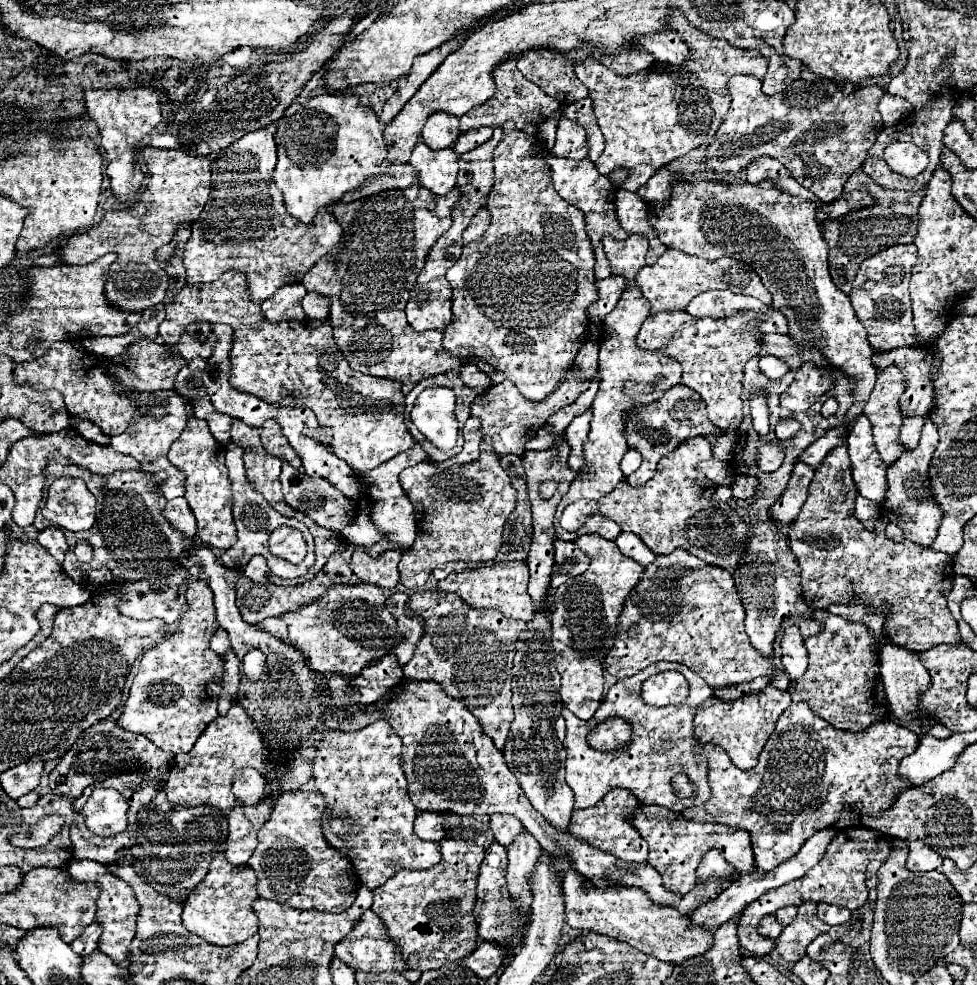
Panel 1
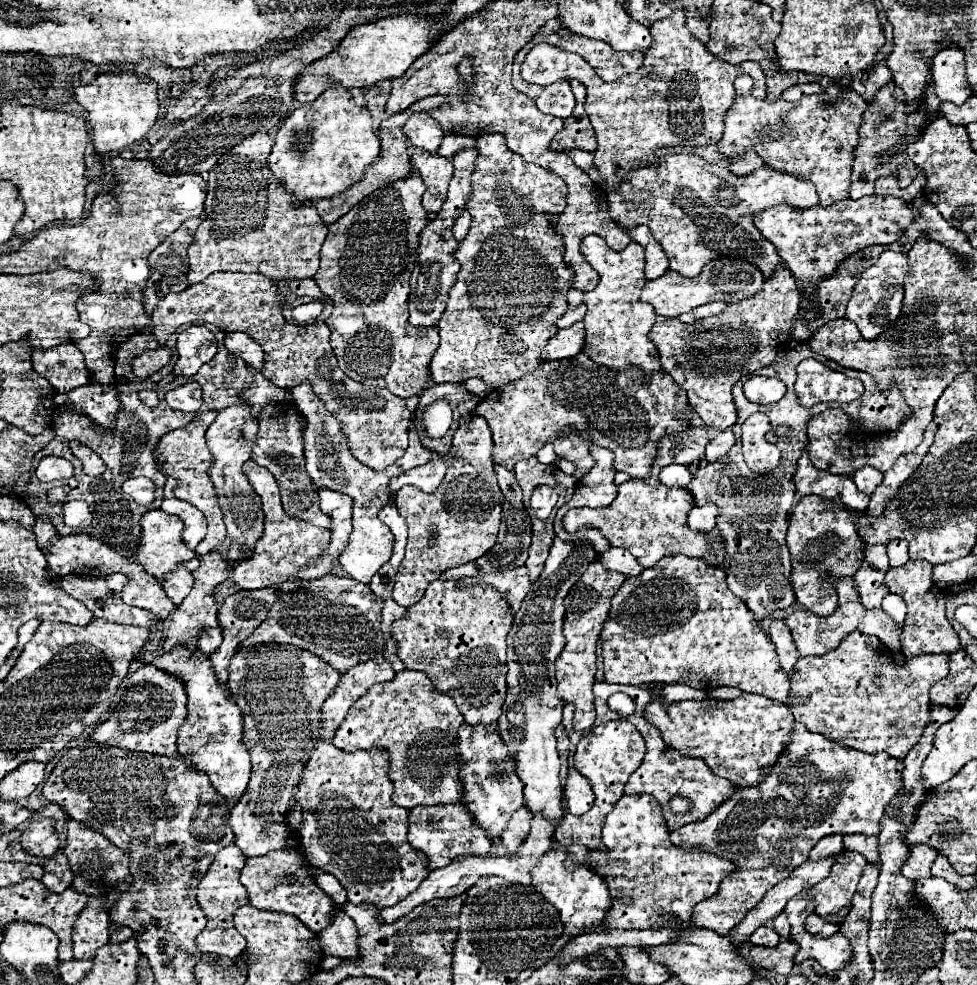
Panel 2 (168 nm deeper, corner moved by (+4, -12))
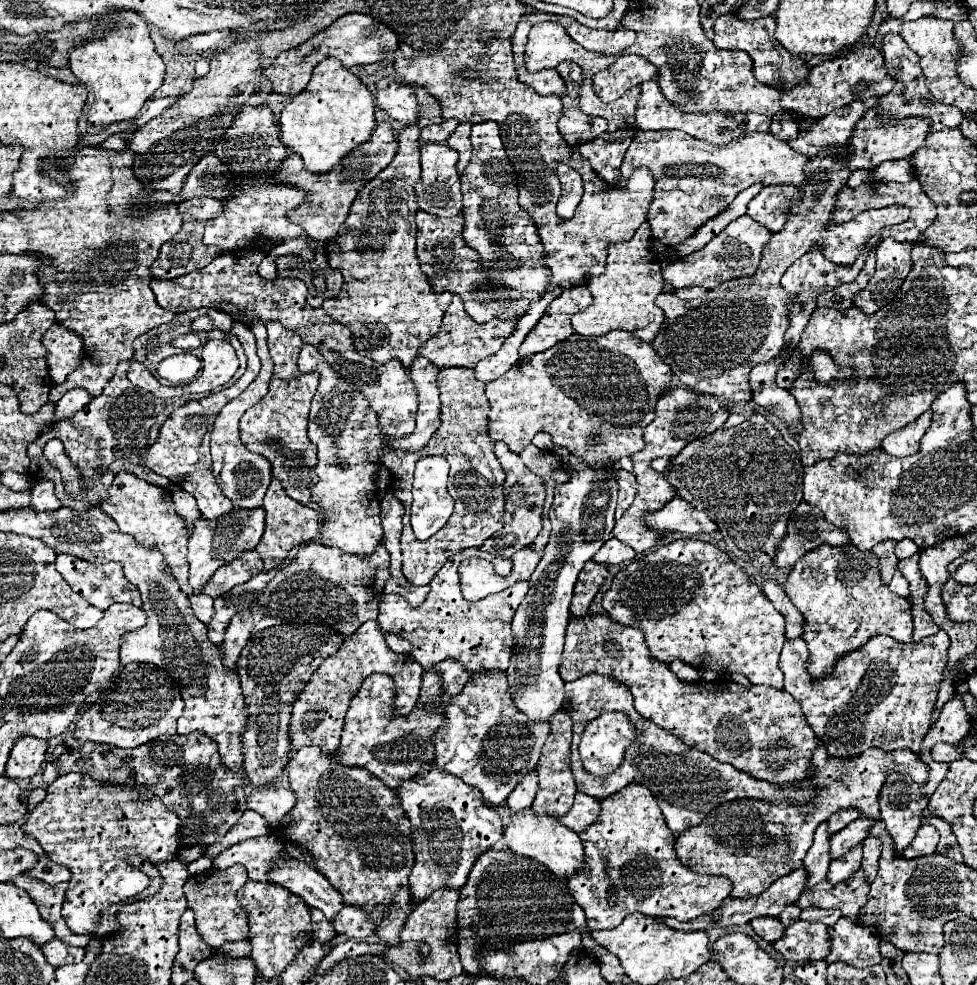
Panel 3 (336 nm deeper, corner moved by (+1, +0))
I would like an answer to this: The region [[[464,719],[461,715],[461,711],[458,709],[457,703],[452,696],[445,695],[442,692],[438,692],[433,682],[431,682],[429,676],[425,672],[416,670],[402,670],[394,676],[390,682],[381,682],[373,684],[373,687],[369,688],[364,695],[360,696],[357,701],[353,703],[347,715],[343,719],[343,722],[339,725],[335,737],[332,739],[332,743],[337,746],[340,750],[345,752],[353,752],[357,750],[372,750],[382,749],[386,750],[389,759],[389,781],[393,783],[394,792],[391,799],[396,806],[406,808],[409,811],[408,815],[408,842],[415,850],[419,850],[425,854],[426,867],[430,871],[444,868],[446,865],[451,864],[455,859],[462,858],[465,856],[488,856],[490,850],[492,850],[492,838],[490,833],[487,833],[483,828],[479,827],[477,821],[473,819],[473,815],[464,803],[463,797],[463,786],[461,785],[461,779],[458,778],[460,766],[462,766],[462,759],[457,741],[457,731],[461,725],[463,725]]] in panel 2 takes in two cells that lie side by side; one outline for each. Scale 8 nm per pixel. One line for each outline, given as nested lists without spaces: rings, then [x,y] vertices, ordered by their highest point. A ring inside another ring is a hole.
[[[405,669],[398,672],[390,682],[373,684],[373,687],[370,687],[369,691],[366,691],[364,695],[360,696],[360,698],[353,703],[347,715],[345,715],[343,722],[339,725],[335,737],[332,739],[332,743],[340,750],[345,750],[345,752],[372,749],[386,750],[389,759],[389,781],[393,783],[394,786],[391,799],[396,806],[406,808],[407,811],[410,811],[411,808],[415,808],[417,805],[433,806],[434,804],[464,803],[463,786],[461,785],[461,779],[458,778],[460,766],[462,766],[462,759],[457,741],[457,731],[459,727],[463,725],[463,722],[464,719],[461,715],[461,711],[458,709],[457,703],[455,703],[455,699],[453,699],[452,696],[438,692],[425,672]]]
[[[449,803],[411,808],[408,815],[408,842],[415,850],[425,854],[427,869],[435,871],[465,856],[488,856],[493,840],[490,833],[479,827],[465,803]]]

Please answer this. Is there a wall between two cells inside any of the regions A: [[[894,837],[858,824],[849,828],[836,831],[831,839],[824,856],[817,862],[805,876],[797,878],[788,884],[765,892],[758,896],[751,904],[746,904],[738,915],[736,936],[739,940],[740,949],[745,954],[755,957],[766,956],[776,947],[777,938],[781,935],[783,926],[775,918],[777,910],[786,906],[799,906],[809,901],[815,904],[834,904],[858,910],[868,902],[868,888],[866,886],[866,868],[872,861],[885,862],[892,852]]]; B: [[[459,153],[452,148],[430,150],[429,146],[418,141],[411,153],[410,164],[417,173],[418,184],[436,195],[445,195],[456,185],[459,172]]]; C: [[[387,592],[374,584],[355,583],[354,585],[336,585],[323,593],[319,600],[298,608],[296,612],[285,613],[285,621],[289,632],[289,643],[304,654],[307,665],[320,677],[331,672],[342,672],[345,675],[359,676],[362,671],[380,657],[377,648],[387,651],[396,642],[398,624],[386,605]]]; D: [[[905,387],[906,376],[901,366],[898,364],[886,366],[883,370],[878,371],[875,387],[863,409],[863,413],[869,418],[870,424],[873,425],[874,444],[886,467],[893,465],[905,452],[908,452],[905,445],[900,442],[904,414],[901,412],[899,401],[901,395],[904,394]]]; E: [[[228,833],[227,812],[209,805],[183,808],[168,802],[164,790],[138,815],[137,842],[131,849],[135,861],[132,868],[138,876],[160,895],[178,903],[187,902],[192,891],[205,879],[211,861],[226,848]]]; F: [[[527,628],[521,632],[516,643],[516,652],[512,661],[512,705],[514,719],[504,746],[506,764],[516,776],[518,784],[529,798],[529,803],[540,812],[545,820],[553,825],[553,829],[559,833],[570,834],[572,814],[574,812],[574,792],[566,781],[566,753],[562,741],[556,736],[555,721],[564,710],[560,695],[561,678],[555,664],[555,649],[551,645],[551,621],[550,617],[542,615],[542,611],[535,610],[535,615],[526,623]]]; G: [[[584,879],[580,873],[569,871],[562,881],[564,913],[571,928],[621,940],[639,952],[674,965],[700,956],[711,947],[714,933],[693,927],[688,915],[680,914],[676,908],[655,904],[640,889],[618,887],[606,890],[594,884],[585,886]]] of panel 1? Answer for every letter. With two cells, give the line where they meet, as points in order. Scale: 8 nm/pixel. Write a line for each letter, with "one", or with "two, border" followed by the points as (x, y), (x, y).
A: two, border (773, 914), (766, 914), (758, 922), (757, 931), (767, 938), (776, 940)
B: one
C: one
D: one
E: one
F: one
G: one

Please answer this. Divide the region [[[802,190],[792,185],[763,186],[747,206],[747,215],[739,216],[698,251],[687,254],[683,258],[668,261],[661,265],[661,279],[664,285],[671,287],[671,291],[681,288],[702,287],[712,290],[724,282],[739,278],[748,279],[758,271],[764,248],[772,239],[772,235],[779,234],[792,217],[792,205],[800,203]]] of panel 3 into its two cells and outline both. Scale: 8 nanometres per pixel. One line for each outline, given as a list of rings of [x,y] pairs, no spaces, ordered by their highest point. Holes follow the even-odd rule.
[[[792,185],[763,186],[747,206],[747,216],[765,226],[772,235],[779,234],[792,217],[792,205],[800,203],[802,190]]]
[[[739,216],[698,251],[668,261],[667,265],[662,264],[661,279],[664,280],[664,285],[671,287],[672,292],[689,287],[702,287],[708,291],[730,280],[748,279],[758,271],[764,248],[771,239],[772,233],[765,226],[756,223],[750,216]]]

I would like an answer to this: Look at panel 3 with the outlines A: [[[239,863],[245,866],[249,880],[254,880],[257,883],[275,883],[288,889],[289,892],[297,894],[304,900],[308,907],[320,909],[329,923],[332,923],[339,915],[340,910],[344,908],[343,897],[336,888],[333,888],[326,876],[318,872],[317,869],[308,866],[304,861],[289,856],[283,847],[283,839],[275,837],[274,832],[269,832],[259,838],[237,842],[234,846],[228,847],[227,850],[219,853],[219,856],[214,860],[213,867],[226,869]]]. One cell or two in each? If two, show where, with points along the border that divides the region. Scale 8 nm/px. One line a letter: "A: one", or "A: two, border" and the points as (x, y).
A: two, border (284, 850), (280, 861), (269, 872), (271, 882)

